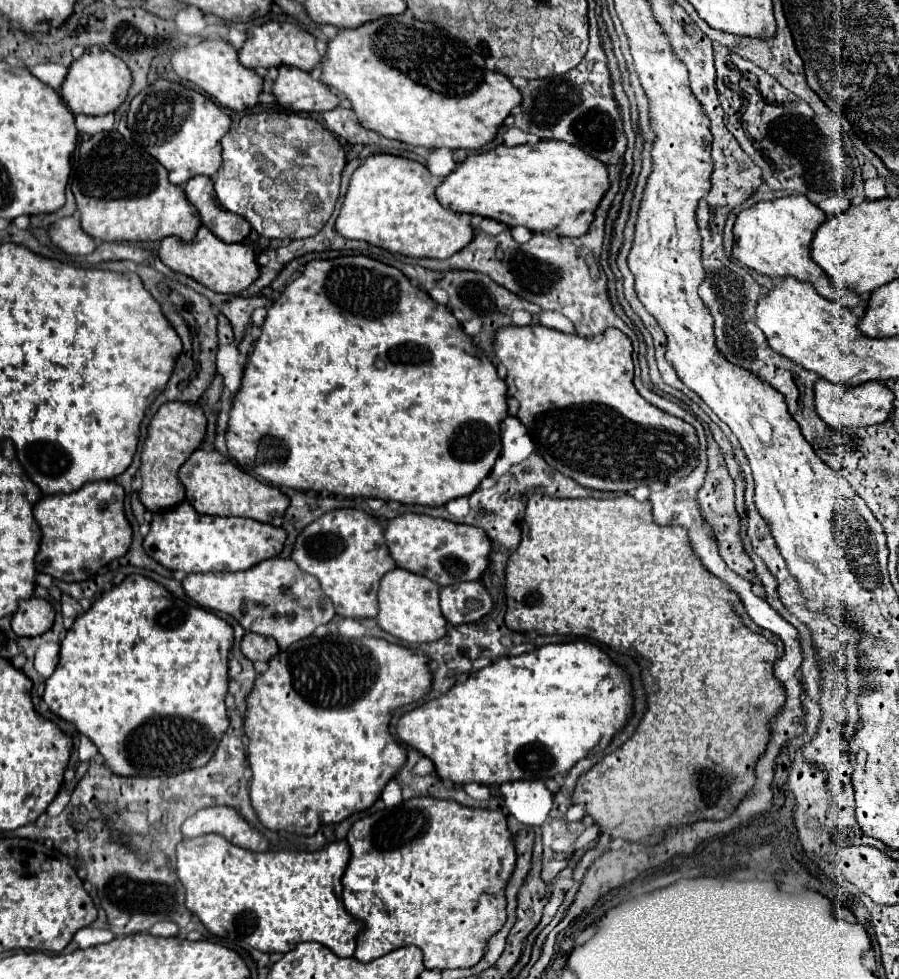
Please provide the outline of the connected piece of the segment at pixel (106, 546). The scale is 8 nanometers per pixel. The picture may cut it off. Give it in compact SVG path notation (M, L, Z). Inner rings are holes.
M90 482L72 494L42 496L34 506L34 520L42 530L36 570L64 582L92 578L110 560L124 556L132 540L124 516L124 490L116 482Z

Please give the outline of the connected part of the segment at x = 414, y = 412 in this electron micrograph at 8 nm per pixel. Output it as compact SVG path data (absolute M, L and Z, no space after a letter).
M340 256L334 260L312 260L302 274L284 288L280 298L268 308L260 336L244 368L242 386L232 402L226 446L232 460L246 472L272 482L278 488L294 490L328 490L340 496L396 500L402 504L442 506L452 498L470 496L478 484L490 474L494 460L500 456L500 422L508 416L506 382L496 374L496 366L474 354L472 338L456 322L446 306L436 304L426 292L414 288L410 280L396 268L376 262L368 256Z

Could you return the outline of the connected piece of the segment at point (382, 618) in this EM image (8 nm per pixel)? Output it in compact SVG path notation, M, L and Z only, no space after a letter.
M394 568L390 570L378 590L378 626L406 642L434 642L446 634L446 620L438 606L438 590L440 586L420 574L412 574L408 570Z

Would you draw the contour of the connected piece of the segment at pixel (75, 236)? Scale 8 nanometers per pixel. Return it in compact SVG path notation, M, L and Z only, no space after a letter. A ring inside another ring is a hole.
M74 216L56 220L50 228L50 240L68 254L90 254L96 248L94 240L80 228L80 220Z

